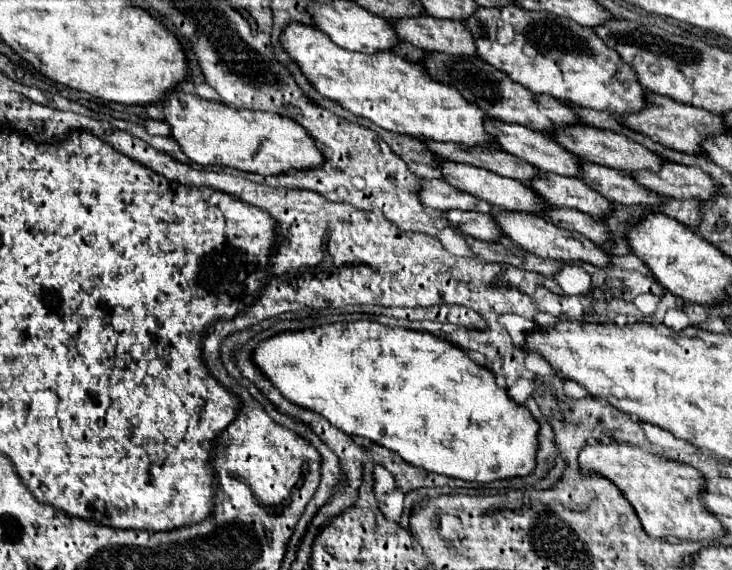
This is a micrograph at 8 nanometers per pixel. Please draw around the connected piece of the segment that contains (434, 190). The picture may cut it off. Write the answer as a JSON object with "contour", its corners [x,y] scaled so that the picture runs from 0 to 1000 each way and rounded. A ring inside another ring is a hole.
{"contour":[[[578,316],[578,333],[575,333],[575,351],[578,361],[583,358],[583,365],[600,368],[600,372],[611,372],[611,368],[646,368],[646,372],[663,372],[671,375],[673,361],[616,326],[608,316]]]}

